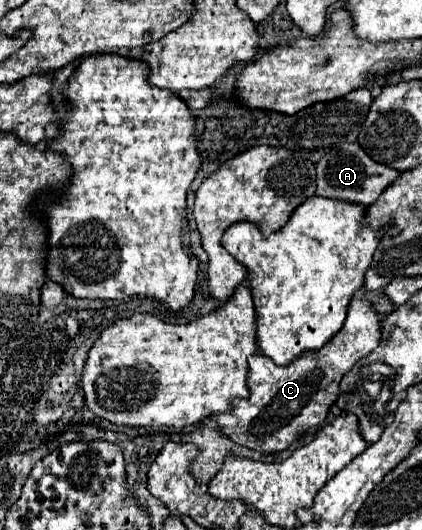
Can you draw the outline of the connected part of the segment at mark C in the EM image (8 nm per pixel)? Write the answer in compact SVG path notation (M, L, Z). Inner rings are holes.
M356 295L350 301L348 317L342 329L318 351L304 353L286 367L274 365L268 357L256 355L256 361L250 365L248 389L252 391L250 399L234 399L230 411L224 415L214 415L218 429L228 435L238 445L274 453L286 449L298 435L306 433L310 427L320 427L332 403L338 397L338 383L352 365L366 357L380 341L380 319L372 305Z

